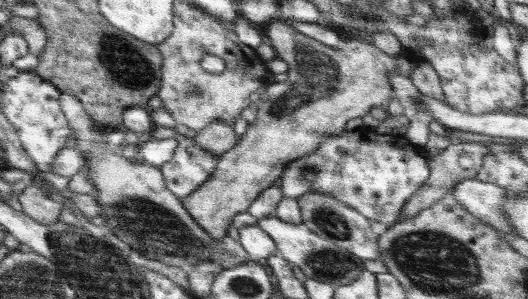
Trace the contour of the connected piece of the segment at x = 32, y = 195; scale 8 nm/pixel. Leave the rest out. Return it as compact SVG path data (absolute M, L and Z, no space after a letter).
M30 184L18 197L23 213L42 225L59 222L59 214L64 208L61 200L49 195L46 191Z

